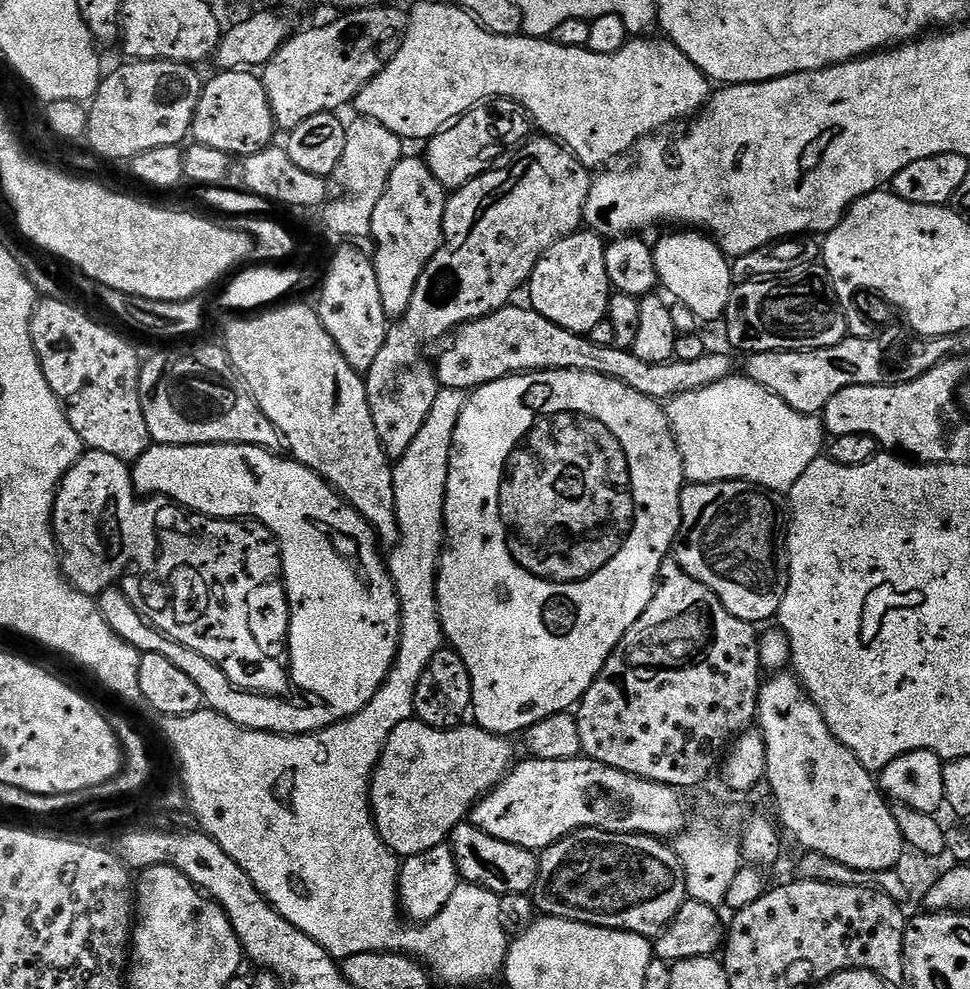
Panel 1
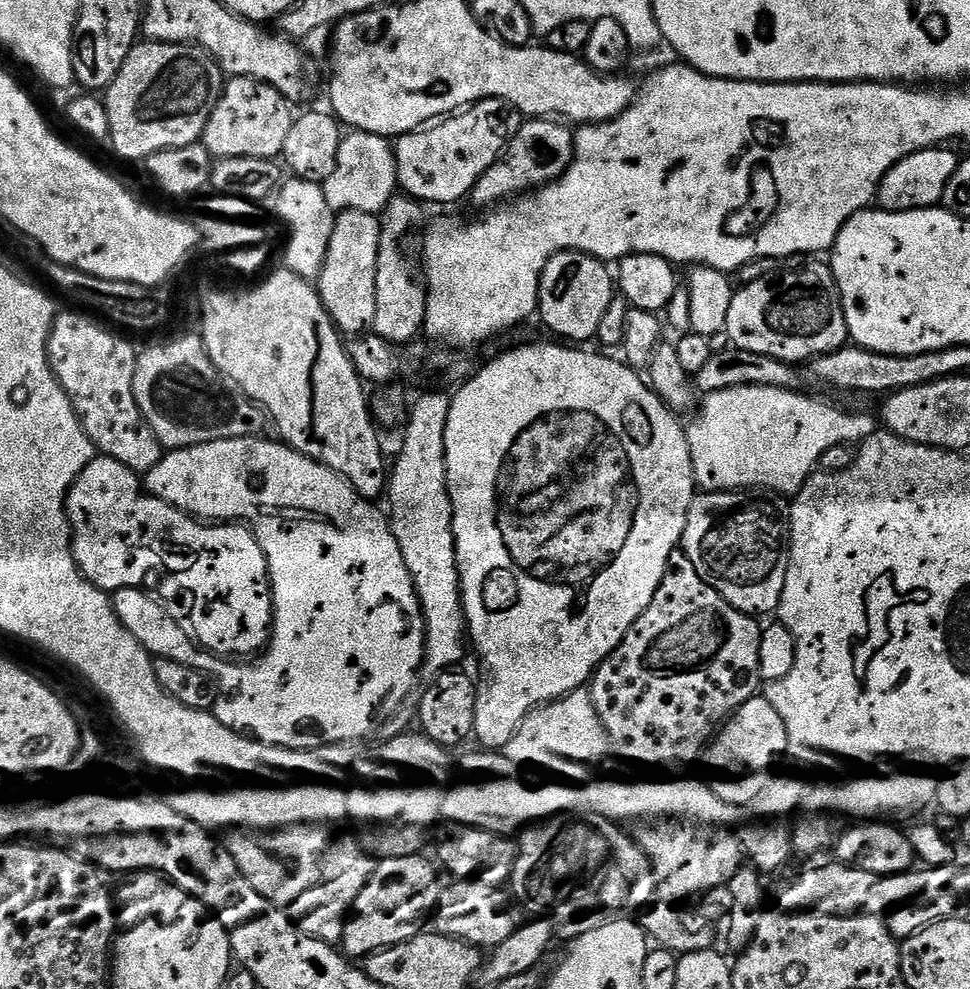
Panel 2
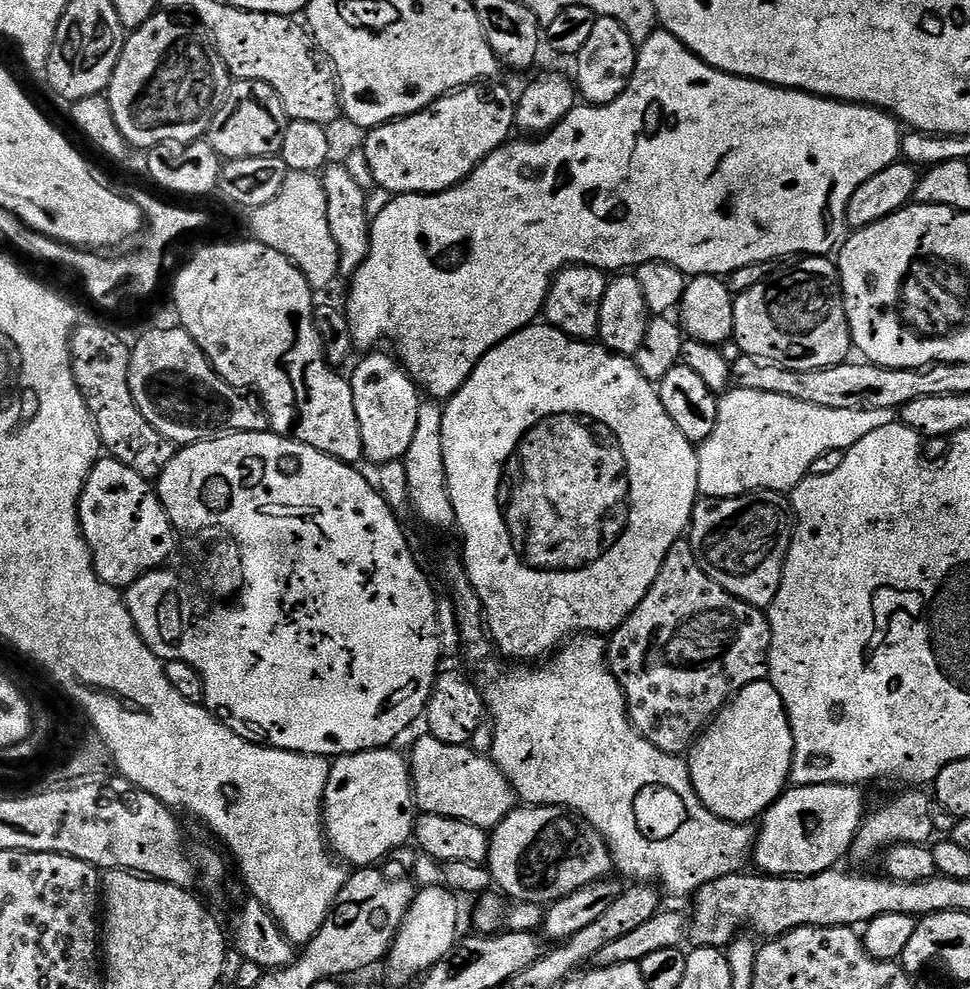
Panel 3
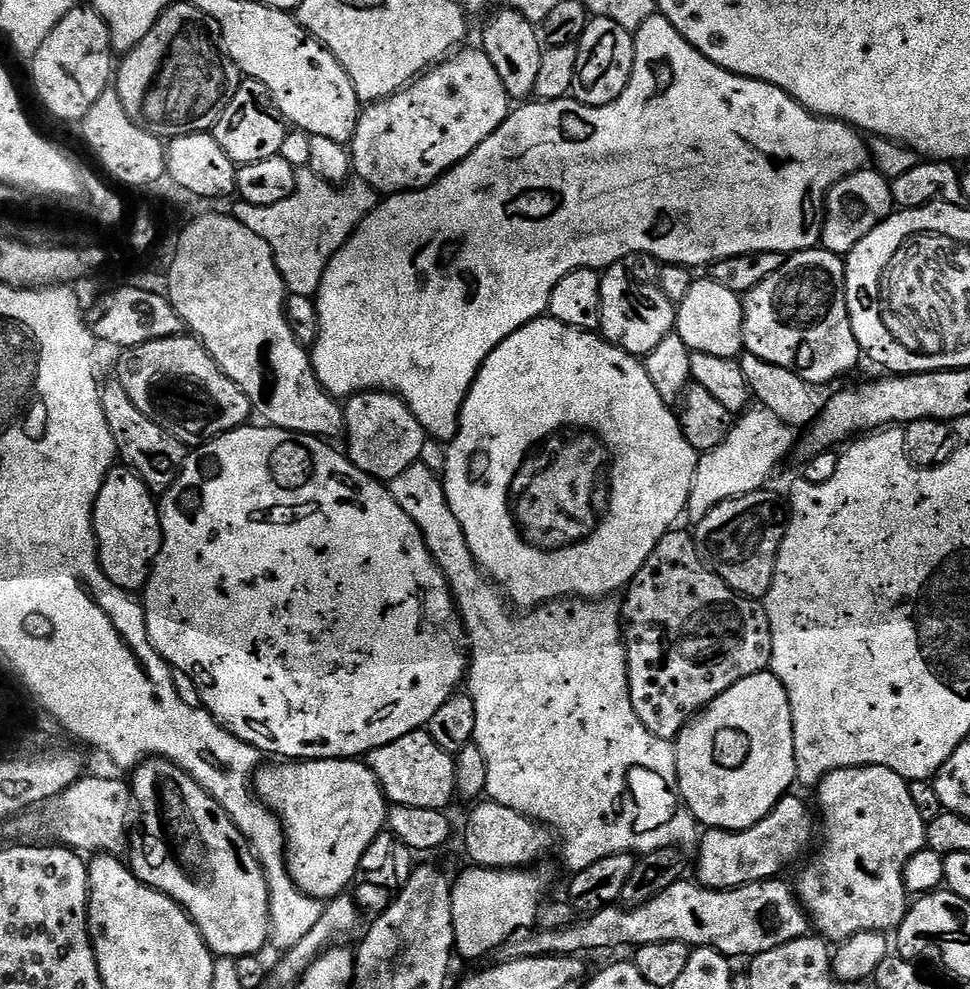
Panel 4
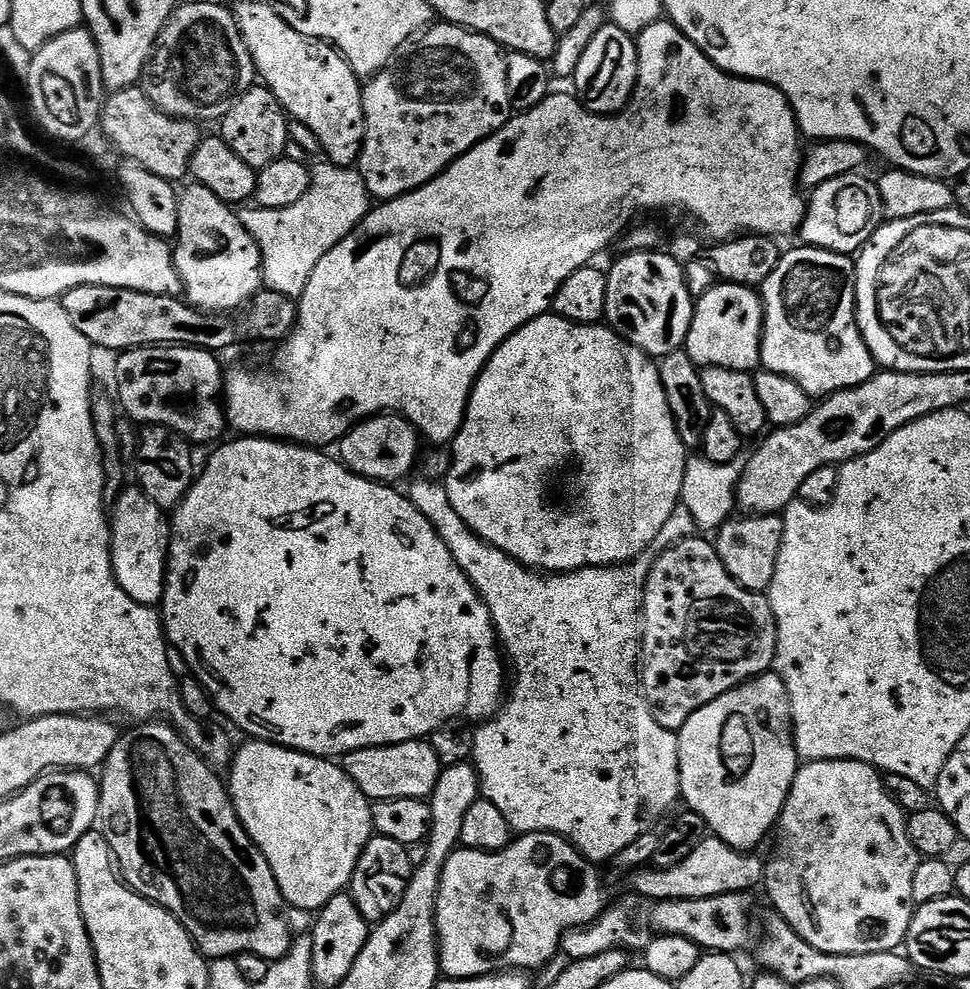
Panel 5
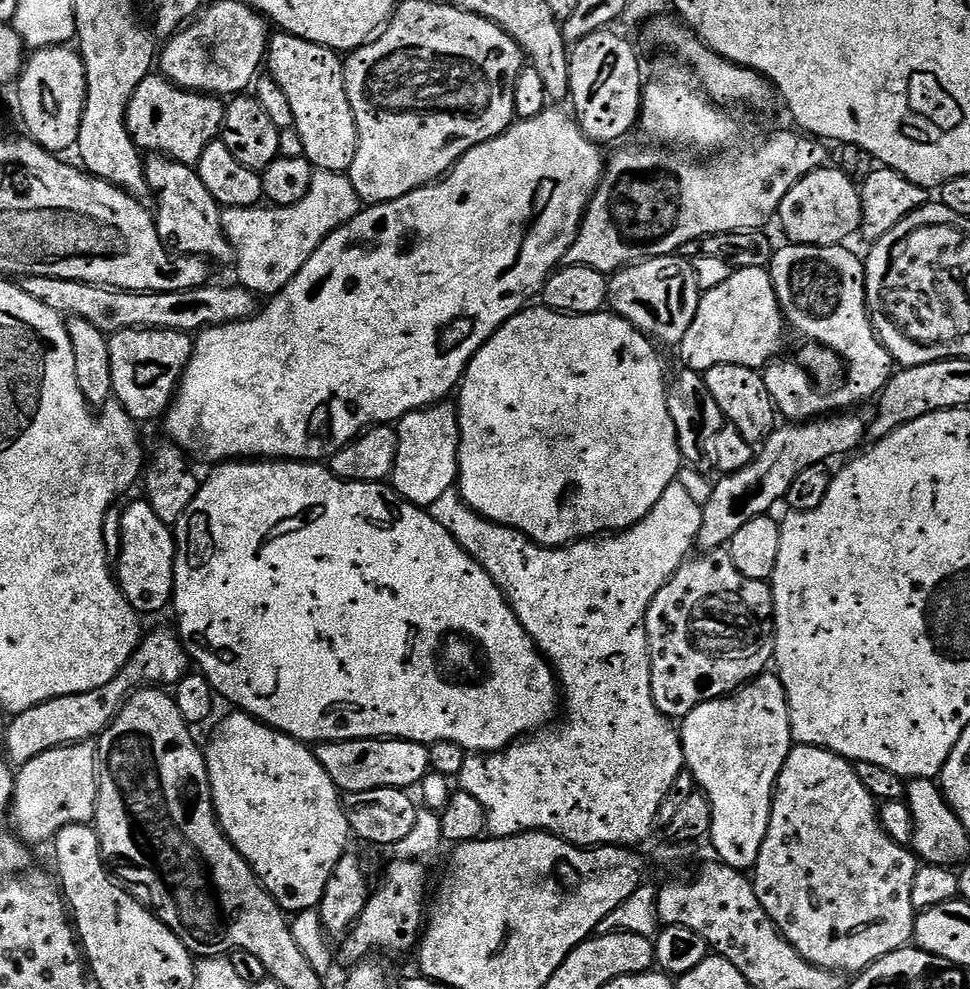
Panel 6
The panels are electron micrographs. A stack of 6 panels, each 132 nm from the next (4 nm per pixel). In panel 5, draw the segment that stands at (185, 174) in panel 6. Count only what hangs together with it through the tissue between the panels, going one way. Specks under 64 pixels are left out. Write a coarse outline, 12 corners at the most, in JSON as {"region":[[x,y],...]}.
{"region":[[201,184],[179,193],[182,296],[232,314],[262,288],[239,215]]}

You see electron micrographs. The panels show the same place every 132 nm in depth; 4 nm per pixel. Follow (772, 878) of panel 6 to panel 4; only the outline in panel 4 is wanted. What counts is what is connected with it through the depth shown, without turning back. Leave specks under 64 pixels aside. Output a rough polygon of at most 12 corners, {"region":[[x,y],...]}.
{"region":[[834,770],[794,880],[829,942],[888,934],[926,847],[909,781]]}

